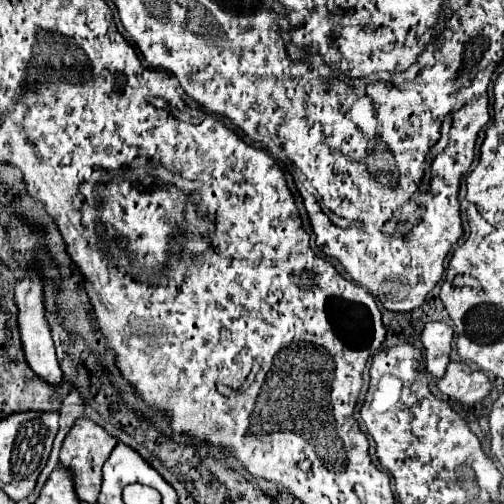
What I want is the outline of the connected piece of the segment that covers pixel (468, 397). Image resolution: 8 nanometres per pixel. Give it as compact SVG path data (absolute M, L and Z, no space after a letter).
M451 362L445 376L437 382L437 388L463 404L477 404L485 400L493 386L485 372L475 370L467 362Z

